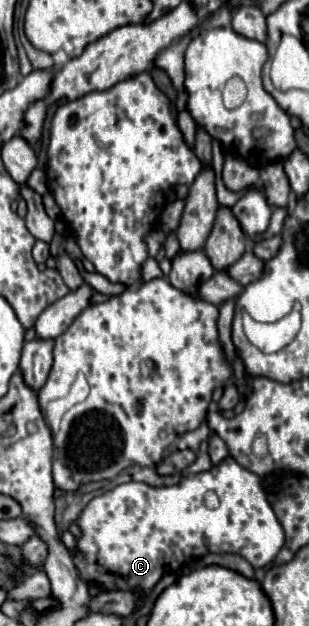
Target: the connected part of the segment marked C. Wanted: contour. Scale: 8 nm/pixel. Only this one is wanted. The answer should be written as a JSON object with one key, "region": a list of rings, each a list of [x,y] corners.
{"region":[[[228,456],[222,464],[218,464],[218,468],[212,466],[208,472],[182,478],[176,486],[152,488],[140,482],[120,484],[114,490],[90,500],[80,514],[78,526],[82,530],[82,538],[78,540],[80,546],[78,554],[74,556],[74,564],[78,564],[82,580],[96,582],[102,590],[140,590],[142,594],[150,594],[154,584],[164,574],[176,572],[182,566],[180,560],[200,558],[209,552],[232,552],[244,556],[254,568],[266,566],[282,548],[284,532],[266,500],[266,492],[260,482],[262,478],[242,468],[234,458]]]}

